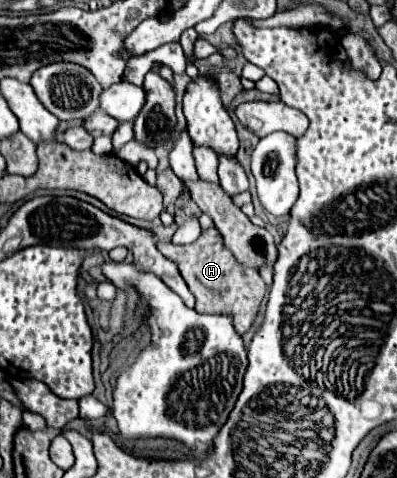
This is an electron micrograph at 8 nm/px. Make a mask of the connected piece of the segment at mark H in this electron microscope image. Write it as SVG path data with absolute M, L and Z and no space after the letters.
M216 226L202 230L200 238L192 244L176 246L172 242L158 242L156 246L166 258L170 258L178 266L182 278L186 280L188 288L196 296L198 312L204 312L204 314L230 312L238 334L244 334L250 330L250 326L258 314L258 306L266 294L266 284L260 278L256 268L238 264L234 254L224 246L222 234L218 232Z

